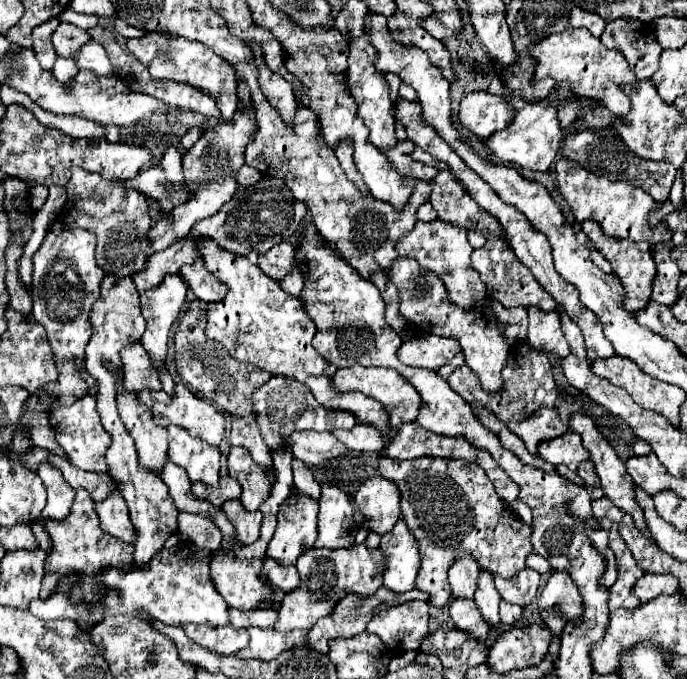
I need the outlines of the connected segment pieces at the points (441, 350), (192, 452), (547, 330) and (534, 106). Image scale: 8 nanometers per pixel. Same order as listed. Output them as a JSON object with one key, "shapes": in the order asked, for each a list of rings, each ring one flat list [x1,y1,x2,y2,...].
{"shapes":[[[425,335,419,339,413,339,409,343,403,343,397,351,397,357,401,363,409,367,423,367,437,371,441,365,445,365,457,351,459,343,455,339,445,339,439,335]],[[177,425,167,427,169,433,169,459,183,467,189,479,203,481,211,487,219,481,219,449,201,443,201,439,191,437,185,429]],[[529,307,527,311,529,311,529,333,527,333,529,345,541,353,557,355,559,359,567,357,569,345,561,333,557,311,543,313,539,307]],[[527,103,521,111,515,113,515,119,511,121,509,127,485,139,485,147,505,163,515,163,517,167,523,167,535,173,537,171,545,173,555,161,559,141,561,141,561,135,559,135,559,119,557,119,555,107,543,105,543,103]]]}

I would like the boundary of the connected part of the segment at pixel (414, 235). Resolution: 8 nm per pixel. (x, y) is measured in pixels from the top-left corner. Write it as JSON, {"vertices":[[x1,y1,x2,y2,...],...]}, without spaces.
{"vertices":[[435,219,431,223,417,223,411,233,407,233,403,239,397,241,395,245,397,253,401,257,411,257,415,259,423,269,435,273,441,277,445,289,447,289,447,299,449,303,463,307,463,309,473,309,481,299,487,297,487,287,481,281,479,273,471,265,471,253,473,247,469,245,467,231,461,227,453,227,451,223,445,223,441,219]]}

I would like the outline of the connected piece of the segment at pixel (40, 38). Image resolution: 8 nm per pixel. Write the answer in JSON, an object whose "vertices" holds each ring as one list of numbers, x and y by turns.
{"vertices":[[49,19,47,23,37,25,33,29,33,51,35,51,41,67,47,71,51,71,51,67,57,59,57,53,55,53,53,43,51,43,51,35,57,29,57,25,59,25,59,19]]}

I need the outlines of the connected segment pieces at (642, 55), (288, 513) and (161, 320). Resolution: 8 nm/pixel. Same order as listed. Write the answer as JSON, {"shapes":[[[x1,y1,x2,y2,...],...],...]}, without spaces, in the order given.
{"shapes":[[[637,19,607,21,601,43,609,49,621,51,639,81,651,79,659,67,659,55,663,49,655,39,653,27,647,23]],[[291,491,277,513,277,529,267,547,267,557,289,567,297,557,313,547,317,539,319,503,299,491]],[[167,275,161,283,161,287,155,287,153,291,145,291,141,293,141,313,147,321,147,331,143,333,141,337,141,345,145,347,145,351,149,353,153,365,157,367,159,371,159,377,161,377,161,385,163,385,163,391,167,391,169,395,173,395,173,389,175,389,175,383,173,383,173,377,169,375,169,371,165,369,165,361,167,361,167,341,169,341,169,329,173,325,173,321,177,319,179,311,181,311,181,305,185,301,185,295,187,295,187,287,185,287,185,281,179,277,179,275]]]}

